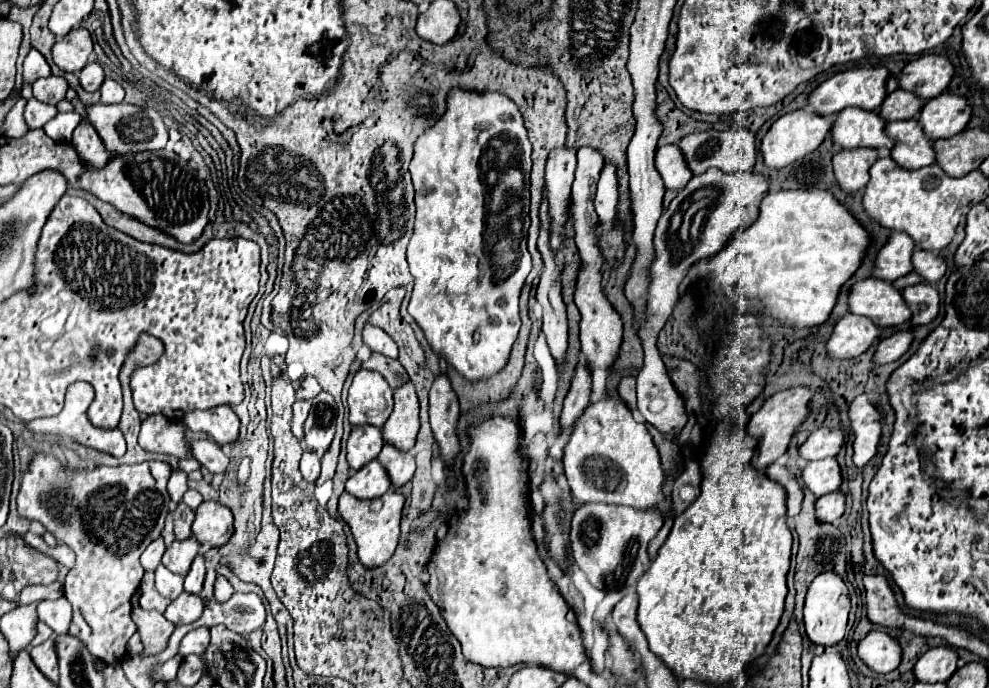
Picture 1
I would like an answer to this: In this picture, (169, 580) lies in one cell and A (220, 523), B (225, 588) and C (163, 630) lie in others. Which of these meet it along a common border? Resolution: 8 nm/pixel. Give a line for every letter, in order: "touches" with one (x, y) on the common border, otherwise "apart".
A: apart
B: apart
C: apart

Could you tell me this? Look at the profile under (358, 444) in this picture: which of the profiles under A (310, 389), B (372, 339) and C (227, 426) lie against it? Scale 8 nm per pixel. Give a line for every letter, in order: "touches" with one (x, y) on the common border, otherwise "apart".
A: apart
B: apart
C: apart

